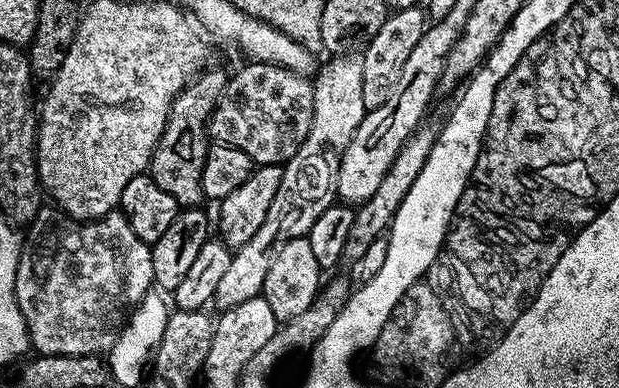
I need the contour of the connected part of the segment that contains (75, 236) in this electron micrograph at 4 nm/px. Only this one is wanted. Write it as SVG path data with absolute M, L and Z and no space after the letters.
M44 204L22 238L16 295L26 318L31 349L41 355L65 354L75 358L100 356L111 350L130 311L153 289L152 247L134 236L126 216L113 212L90 222L77 222L55 204Z

